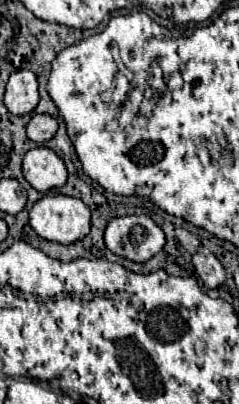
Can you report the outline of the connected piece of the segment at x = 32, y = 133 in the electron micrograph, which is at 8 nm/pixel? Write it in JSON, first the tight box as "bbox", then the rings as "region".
{"bbox":[27,115,57,143],"region":[[[33,115],[33,119],[27,125],[27,137],[33,143],[49,141],[57,131],[57,121],[51,115]]]}

